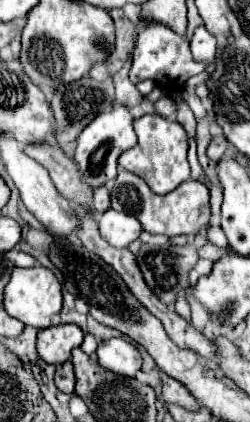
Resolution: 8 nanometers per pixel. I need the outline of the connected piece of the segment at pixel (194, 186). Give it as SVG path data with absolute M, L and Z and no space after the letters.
M120 172L116 178L116 184L112 188L112 208L118 210L118 202L122 204L122 210L136 216L138 222L142 224L142 228L150 234L162 234L162 236L196 236L200 234L200 230L206 226L210 226L210 196L208 196L208 188L196 180L186 180L182 182L176 190L172 190L170 194L158 196L154 194L148 184L140 178L134 176L132 172Z

